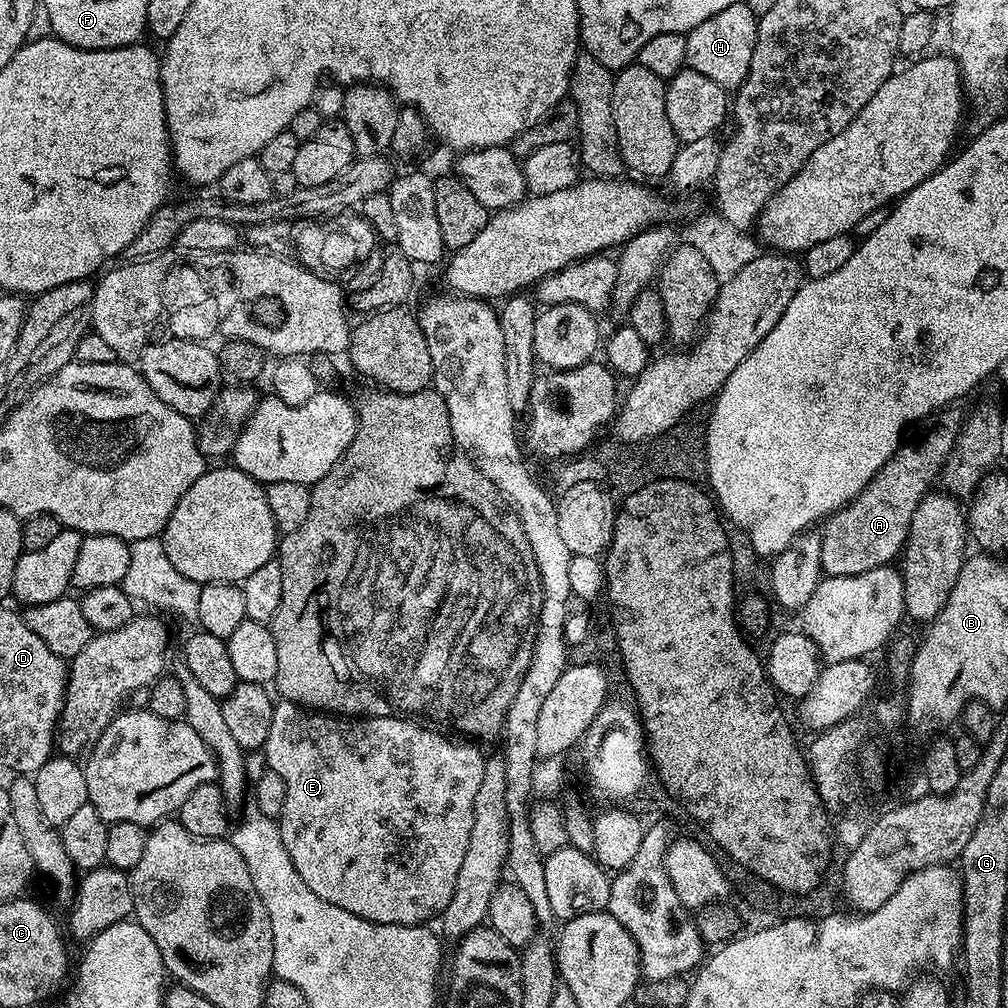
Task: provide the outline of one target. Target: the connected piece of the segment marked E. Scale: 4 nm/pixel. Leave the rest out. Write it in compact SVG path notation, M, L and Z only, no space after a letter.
M281 699L273 707L272 717L270 718L270 734L266 734L266 742L262 751L267 767L278 774L286 786L285 805L282 806L282 812L278 819L282 842L286 842L286 851L290 853L290 862L294 862L294 870L298 870L298 874L302 874L302 882L306 882L306 886L310 886L310 890L314 890L314 894L318 894L318 898L326 898L326 902L330 902L334 906L342 906L342 910L350 910L350 914L358 914L358 918L366 918L375 924L424 924L428 922L431 916L439 917L443 913L446 902L450 902L450 894L454 894L454 882L458 882L458 870L462 866L462 857L466 854L466 845L470 842L470 826L474 826L474 798L478 795L478 786L482 786L482 774L484 773L484 761L486 759L485 753L480 753L472 745L475 743L460 742L464 744L455 744L452 740L455 739L449 738L439 730L433 730L415 719L402 716L341 718L335 714L325 714L309 710L299 704L291 704L286 699Z

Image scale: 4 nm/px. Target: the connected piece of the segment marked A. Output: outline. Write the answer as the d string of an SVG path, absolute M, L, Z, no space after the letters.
M949 406L934 412L915 425L912 440L910 436L901 443L900 449L890 457L886 466L882 466L882 470L876 472L876 477L865 486L862 494L828 517L828 529L823 529L821 542L824 576L857 576L866 570L891 565L903 553L914 510L918 510L918 502L922 502L925 494L937 483L946 458L950 458L950 452L960 437L966 416L956 408L959 407Z

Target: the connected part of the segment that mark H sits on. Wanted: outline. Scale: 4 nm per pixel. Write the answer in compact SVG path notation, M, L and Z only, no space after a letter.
M747 2L726 6L726 10L718 10L714 18L706 18L702 26L686 35L687 67L698 70L698 74L706 74L710 82L718 82L718 86L725 90L739 88L750 70L750 58L754 54L756 41L757 19L758 13L750 10Z

